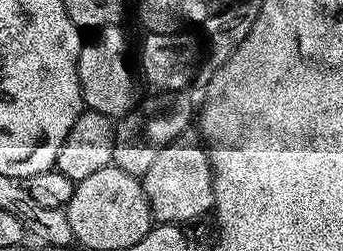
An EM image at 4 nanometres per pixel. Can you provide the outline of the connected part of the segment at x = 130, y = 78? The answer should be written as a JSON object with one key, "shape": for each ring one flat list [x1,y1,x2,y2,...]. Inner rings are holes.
{"shape":[[106,25,105,28,96,30,92,34,93,37,84,42,81,46,81,54,79,55,79,63,77,64,77,74,79,75,79,83,81,84,81,94,85,100,84,108,94,113,102,113,111,119,120,119,138,104,137,97,137,81,139,85,139,77,135,72,135,61,129,58,129,37,124,33,121,25]]}

